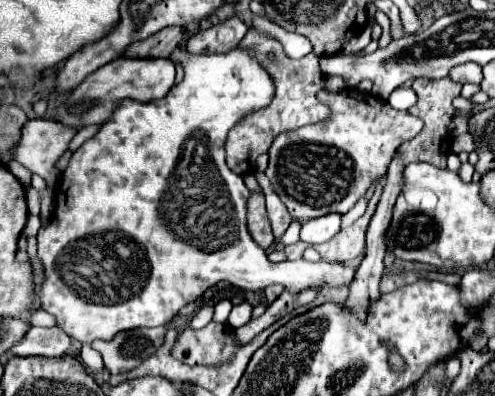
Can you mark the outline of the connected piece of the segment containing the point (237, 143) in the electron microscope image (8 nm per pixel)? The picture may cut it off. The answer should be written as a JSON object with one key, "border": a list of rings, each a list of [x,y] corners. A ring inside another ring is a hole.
{"border":[[[249,30],[239,46],[249,50],[249,54],[253,58],[265,60],[263,68],[267,70],[267,74],[271,74],[273,84],[275,84],[275,96],[273,96],[271,104],[261,110],[255,110],[253,114],[247,114],[243,118],[243,122],[237,122],[237,126],[233,126],[233,130],[229,130],[229,136],[227,136],[227,144],[225,144],[227,164],[233,172],[245,176],[245,174],[255,172],[255,158],[269,150],[269,146],[277,134],[301,128],[305,124],[321,122],[329,116],[329,108],[319,104],[315,98],[315,94],[321,90],[321,86],[325,82],[325,76],[321,74],[319,58],[313,52],[299,60],[293,60],[283,52],[283,46],[277,40],[267,38],[267,36],[259,34],[257,30]],[[267,52],[275,54],[273,62],[267,58]]]}

